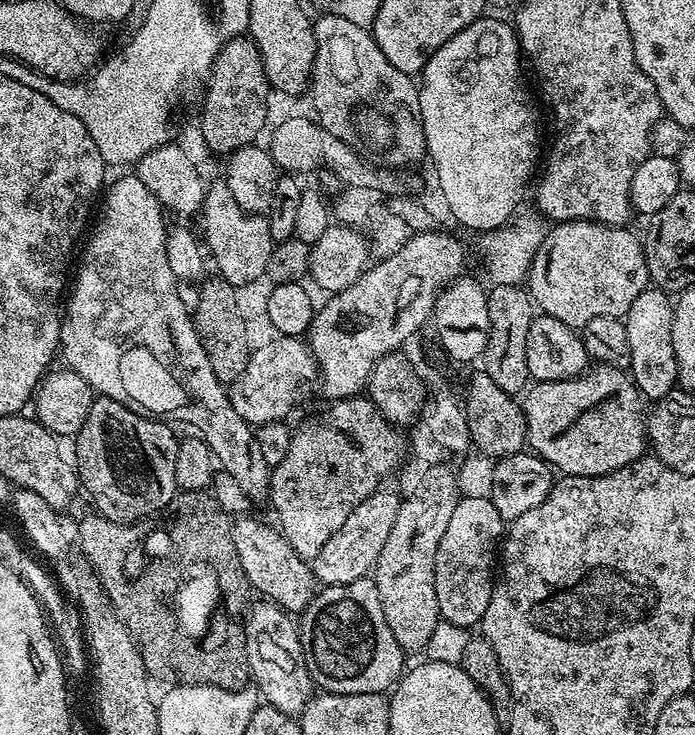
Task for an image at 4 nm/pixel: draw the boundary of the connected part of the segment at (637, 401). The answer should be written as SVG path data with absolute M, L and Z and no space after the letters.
M596 366L575 376L573 380L545 380L533 383L522 400L528 427L527 447L531 449L535 444L544 444L554 434L564 432L564 428L568 430L570 420L580 420L590 414L590 410L596 408L596 402L602 398L616 398L616 402L610 404L614 408L604 408L604 412L608 416L608 422L620 430L620 452L608 458L609 470L613 472L619 468L627 468L635 460L641 459L646 452L646 416L644 412L640 413L642 397L631 375L623 368L611 366L604 366L604 374L598 374Z

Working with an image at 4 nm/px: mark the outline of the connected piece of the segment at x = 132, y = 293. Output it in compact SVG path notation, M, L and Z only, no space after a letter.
M128 174L121 180L116 180L107 185L106 191L102 196L102 204L104 200L104 213L100 216L100 221L91 229L90 235L87 237L86 243L83 245L84 257L80 260L80 269L75 269L74 279L70 284L70 295L66 300L66 311L62 316L60 326L60 346L59 351L62 353L63 363L67 367L72 368L78 374L82 374L82 378L86 378L86 382L91 386L93 393L109 396L114 398L114 402L122 402L126 407L132 408L145 416L153 418L163 418L165 421L181 420L184 424L193 424L195 431L208 444L208 449L212 451L215 463L222 467L223 475L234 478L234 482L238 482L238 486L242 486L242 494L248 496L249 501L256 500L267 501L270 496L270 467L263 457L257 437L254 435L253 425L247 424L242 418L242 414L238 414L238 410L234 410L234 406L230 402L225 385L220 383L219 378L214 374L214 369L210 366L210 358L206 354L206 350L202 346L202 342L196 333L196 325L194 323L193 313L184 305L184 300L180 297L181 285L178 283L173 270L170 270L169 259L166 254L166 234L164 233L164 224L166 221L166 212L161 204L156 200L156 196L146 186L142 186L142 182L134 174Z

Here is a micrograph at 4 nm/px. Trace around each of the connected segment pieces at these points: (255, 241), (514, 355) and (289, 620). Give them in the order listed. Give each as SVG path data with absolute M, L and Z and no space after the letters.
M223 179L216 180L207 185L204 194L204 236L203 243L207 251L212 251L210 260L216 263L219 275L226 282L243 286L252 284L259 276L263 277L268 271L270 254L272 253L272 239L268 229L268 221L263 216L253 216L238 206L230 186Z
M497 284L488 292L488 313L490 330L482 357L483 371L503 392L523 393L530 380L526 366L526 334L530 334L534 301L519 284Z
M271 602L253 603L244 621L244 637L246 638L246 650L248 651L248 671L259 695L267 703L273 704L278 710L282 710L287 716L295 717L304 711L309 700L314 695L314 681L308 672L308 666L304 663L304 647L300 641L300 629L294 626L294 620L283 608Z

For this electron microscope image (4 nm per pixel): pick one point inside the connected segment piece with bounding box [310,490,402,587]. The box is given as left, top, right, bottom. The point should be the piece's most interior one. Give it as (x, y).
(351, 554)

